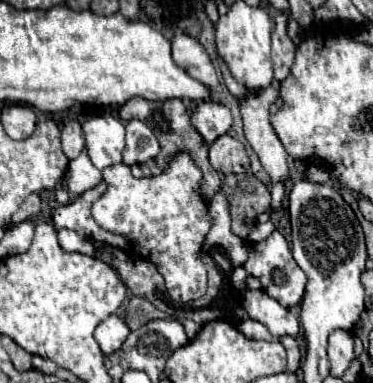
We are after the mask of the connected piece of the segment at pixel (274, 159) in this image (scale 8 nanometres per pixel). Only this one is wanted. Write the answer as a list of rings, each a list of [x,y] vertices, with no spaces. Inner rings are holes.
[[[218,56],[218,66],[220,66],[220,72],[222,72],[224,84],[228,86],[228,90],[232,92],[232,96],[240,100],[240,112],[242,112],[242,118],[244,118],[244,134],[246,134],[248,144],[250,144],[250,146],[254,148],[254,152],[258,154],[258,158],[260,158],[264,170],[268,172],[272,184],[276,184],[276,182],[286,182],[286,180],[290,178],[288,160],[286,160],[288,154],[286,154],[282,142],[278,140],[278,136],[276,136],[276,132],[274,132],[274,128],[272,128],[272,124],[270,124],[270,110],[268,110],[268,106],[270,106],[272,102],[276,102],[276,98],[278,98],[280,82],[278,82],[278,80],[272,80],[272,84],[270,84],[268,88],[258,90],[258,96],[248,96],[248,88],[244,88],[242,84],[238,84],[238,82],[232,78],[230,70],[226,68],[226,64],[222,62],[220,56]]]

